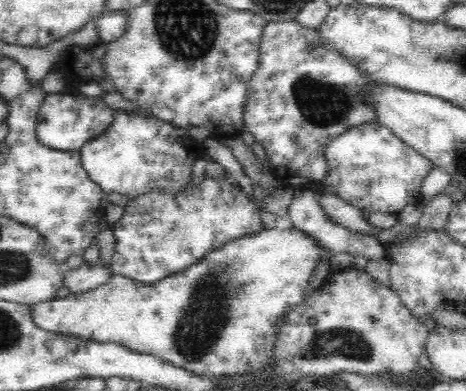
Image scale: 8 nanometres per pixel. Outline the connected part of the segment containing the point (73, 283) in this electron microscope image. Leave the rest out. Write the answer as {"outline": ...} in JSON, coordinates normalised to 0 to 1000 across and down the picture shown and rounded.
{"outline":[[[208,665],[202,675],[178,670],[165,688],[139,685],[133,731],[144,734],[150,752],[174,752],[223,729],[234,708],[242,708],[236,680]]]}

